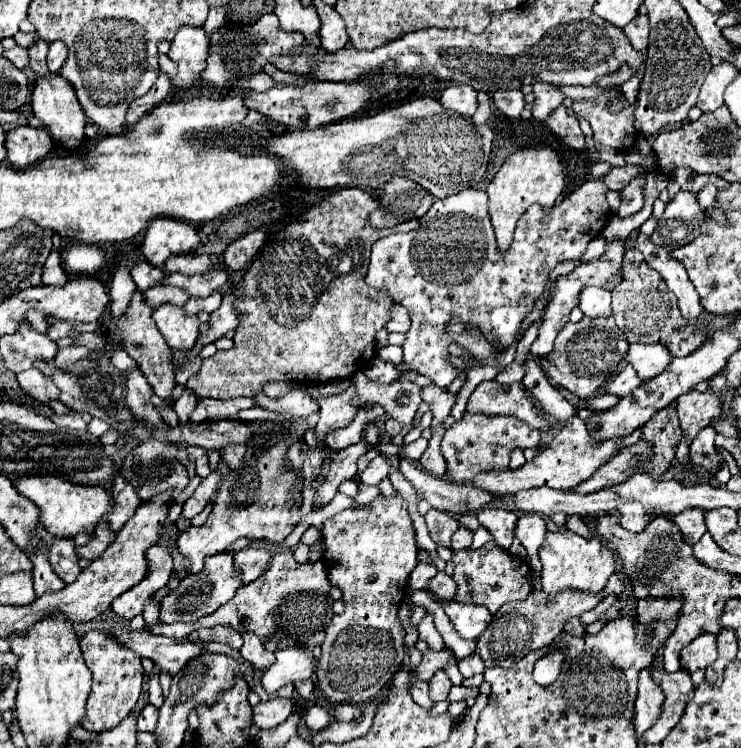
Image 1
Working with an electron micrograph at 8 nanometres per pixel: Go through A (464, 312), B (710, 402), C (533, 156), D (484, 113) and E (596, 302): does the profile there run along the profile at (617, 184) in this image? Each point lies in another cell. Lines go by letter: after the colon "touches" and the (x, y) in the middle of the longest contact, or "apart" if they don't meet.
A: touches (605, 184)
B: apart
C: apart
D: apart
E: apart

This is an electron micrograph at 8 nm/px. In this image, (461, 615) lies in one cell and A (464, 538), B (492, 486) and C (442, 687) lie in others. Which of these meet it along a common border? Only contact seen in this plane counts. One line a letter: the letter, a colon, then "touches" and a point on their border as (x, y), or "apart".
A: apart
B: apart
C: apart

